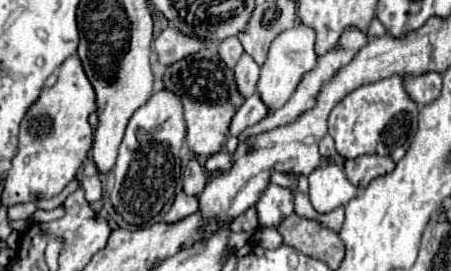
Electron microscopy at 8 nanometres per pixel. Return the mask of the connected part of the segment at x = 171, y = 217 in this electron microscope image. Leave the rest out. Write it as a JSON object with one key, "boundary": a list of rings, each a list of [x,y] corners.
{"boundary":[[[180,191],[180,193],[176,195],[170,211],[166,213],[164,221],[174,223],[174,221],[178,221],[178,219],[182,219],[182,217],[192,215],[196,209],[198,209],[198,197],[186,197],[186,193]]]}

